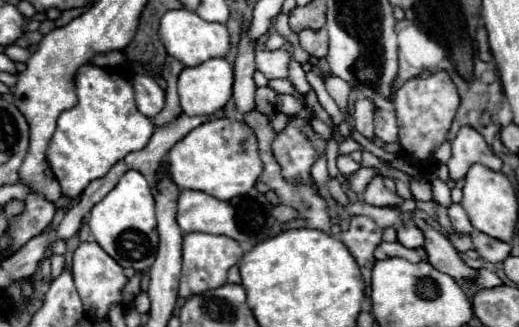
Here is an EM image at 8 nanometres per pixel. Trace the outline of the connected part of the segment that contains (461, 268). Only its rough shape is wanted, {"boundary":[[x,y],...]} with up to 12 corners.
{"boundary":[[412,220],[426,236],[430,264],[456,278],[478,280],[446,234]]}

